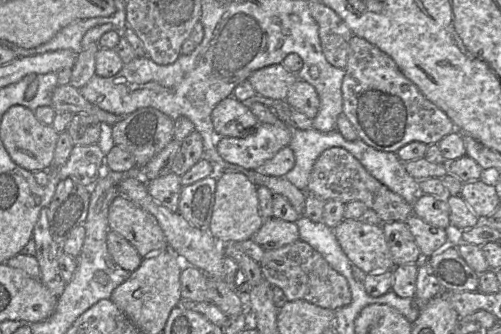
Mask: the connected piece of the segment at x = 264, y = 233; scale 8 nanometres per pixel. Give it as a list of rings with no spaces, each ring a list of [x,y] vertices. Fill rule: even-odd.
[[[270,218],[263,221],[252,240],[265,251],[274,250],[299,240],[299,230],[295,222]]]

